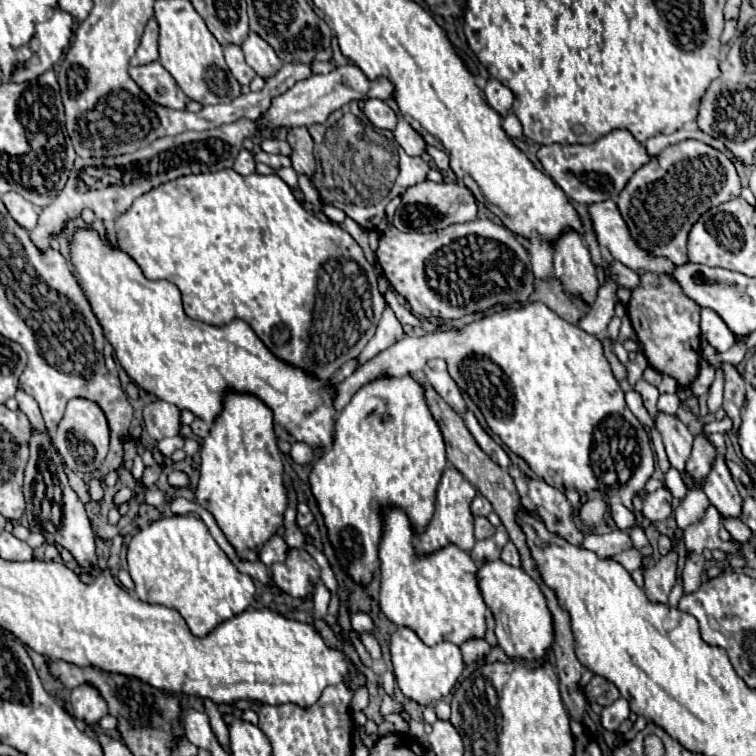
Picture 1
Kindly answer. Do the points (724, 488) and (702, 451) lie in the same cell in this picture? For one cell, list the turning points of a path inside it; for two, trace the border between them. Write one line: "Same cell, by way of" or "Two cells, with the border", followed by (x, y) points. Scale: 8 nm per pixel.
Two cells, with the border (701, 482), (710, 472), (712, 463), (717, 455), (715, 447), (708, 443), (705, 435)

